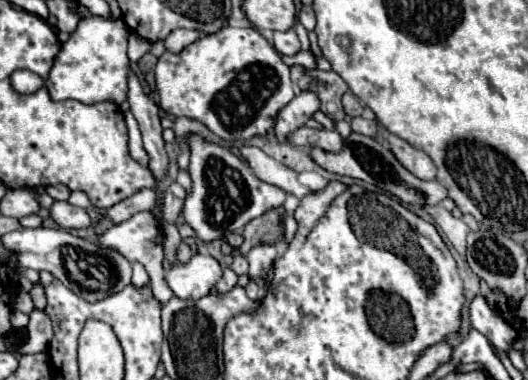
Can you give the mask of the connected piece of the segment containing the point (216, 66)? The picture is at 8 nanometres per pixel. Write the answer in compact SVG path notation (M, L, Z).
M226 26L218 34L208 34L186 46L180 54L164 52L156 64L156 92L160 106L180 118L192 118L202 122L212 134L226 142L244 142L254 136L266 136L274 126L278 112L294 98L290 68L282 62L280 54L262 38L254 28Z

